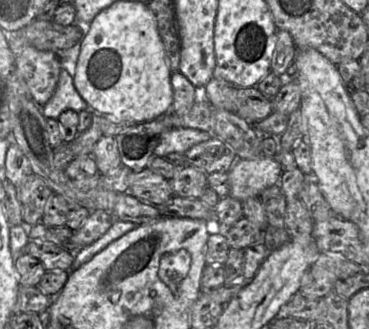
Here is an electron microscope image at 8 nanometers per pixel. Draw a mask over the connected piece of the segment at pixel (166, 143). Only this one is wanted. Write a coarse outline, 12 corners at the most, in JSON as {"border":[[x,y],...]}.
{"border":[[173,128],[162,134],[154,155],[184,154],[213,132]]}

